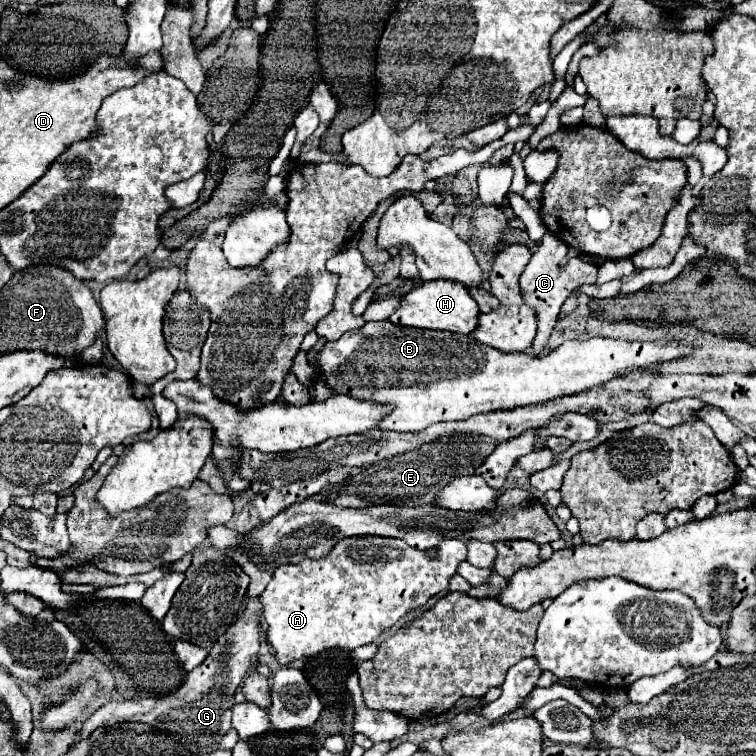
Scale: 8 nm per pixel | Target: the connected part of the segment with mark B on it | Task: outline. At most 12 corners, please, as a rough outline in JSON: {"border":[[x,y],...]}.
{"border":[[366,322],[318,352],[380,430],[548,402],[688,354],[568,340],[546,356]]}

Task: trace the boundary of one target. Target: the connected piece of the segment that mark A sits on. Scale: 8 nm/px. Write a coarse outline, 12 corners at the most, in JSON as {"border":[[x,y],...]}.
{"border":[[356,536],[276,568],[260,594],[280,666],[372,642],[444,594],[434,556]]}

